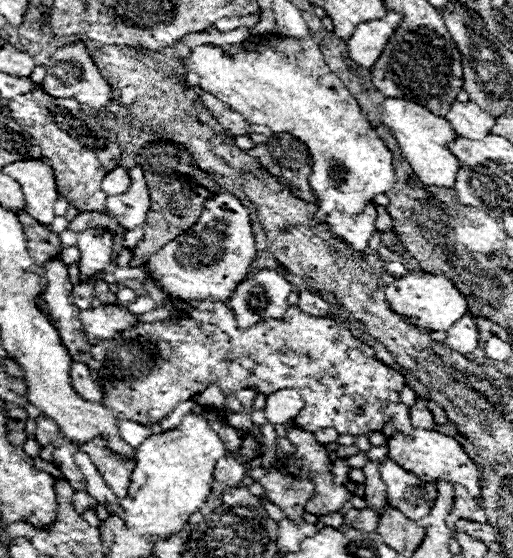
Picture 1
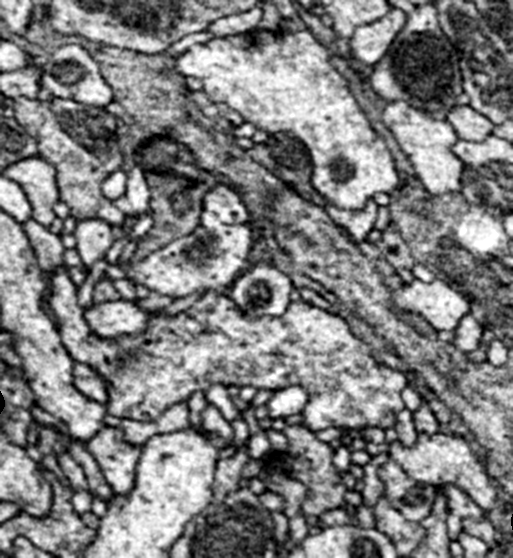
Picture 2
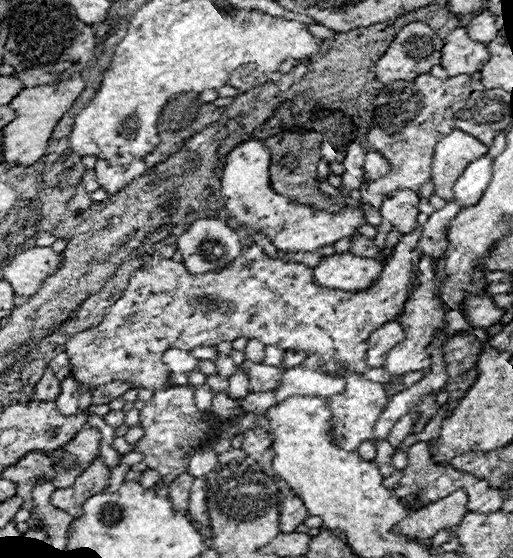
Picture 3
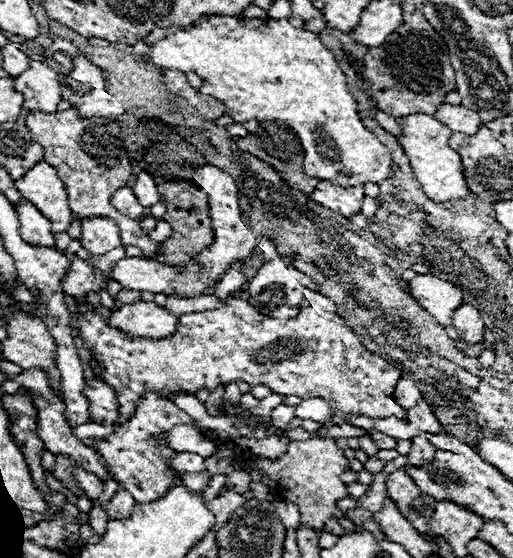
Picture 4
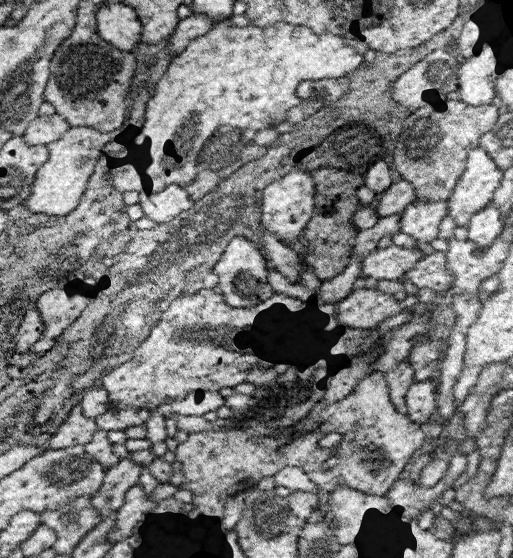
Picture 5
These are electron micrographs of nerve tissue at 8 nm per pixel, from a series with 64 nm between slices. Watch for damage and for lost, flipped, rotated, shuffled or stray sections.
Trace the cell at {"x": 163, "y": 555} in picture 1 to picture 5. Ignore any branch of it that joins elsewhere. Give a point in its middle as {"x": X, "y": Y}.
{"x": 317, "y": 548}

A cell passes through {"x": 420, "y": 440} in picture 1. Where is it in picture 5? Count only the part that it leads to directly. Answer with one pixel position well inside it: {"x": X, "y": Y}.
{"x": 49, "y": 480}

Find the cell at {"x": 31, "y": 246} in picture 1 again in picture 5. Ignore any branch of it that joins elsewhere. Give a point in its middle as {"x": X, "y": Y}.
{"x": 430, "y": 273}

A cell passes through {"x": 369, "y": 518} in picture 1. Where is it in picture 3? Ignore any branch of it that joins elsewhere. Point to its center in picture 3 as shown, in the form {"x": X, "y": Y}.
{"x": 116, "y": 478}

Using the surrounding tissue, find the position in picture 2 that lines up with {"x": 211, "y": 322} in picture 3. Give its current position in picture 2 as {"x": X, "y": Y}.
{"x": 263, "y": 362}

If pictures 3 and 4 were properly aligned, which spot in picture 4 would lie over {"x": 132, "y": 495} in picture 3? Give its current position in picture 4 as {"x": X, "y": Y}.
{"x": 356, "y": 542}

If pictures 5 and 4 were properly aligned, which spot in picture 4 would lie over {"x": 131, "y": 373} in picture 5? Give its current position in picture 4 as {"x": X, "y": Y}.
{"x": 371, "y": 364}

